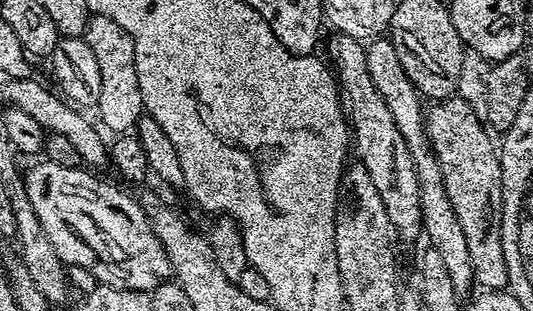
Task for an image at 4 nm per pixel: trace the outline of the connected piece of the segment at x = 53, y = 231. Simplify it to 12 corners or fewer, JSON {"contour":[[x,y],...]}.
{"contour":[[38,160],[32,211],[67,267],[152,292],[172,276],[144,206]]}

